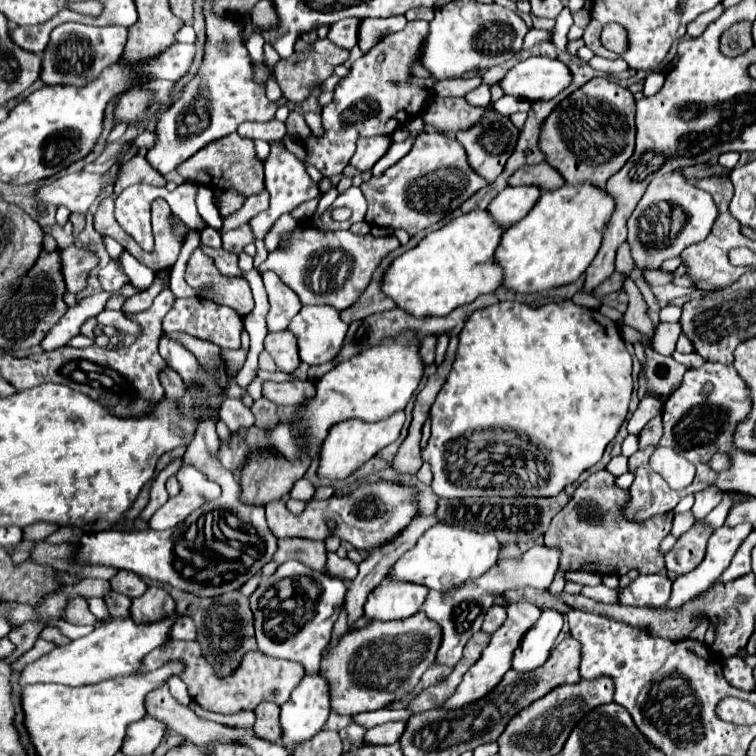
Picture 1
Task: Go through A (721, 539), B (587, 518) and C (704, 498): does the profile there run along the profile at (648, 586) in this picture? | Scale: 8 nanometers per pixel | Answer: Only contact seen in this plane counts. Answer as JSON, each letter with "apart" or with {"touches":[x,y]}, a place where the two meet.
{"A":{"touches":[670,594]},"B":{"touches":[649,573]},"C":"apart"}

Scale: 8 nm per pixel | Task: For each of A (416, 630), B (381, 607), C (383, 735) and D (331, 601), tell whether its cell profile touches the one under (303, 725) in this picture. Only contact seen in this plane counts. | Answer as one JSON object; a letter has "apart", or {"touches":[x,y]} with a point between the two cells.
{"A":{"touches":[328,691]},"B":"apart","C":"apart","D":{"touches":[311,674]}}

